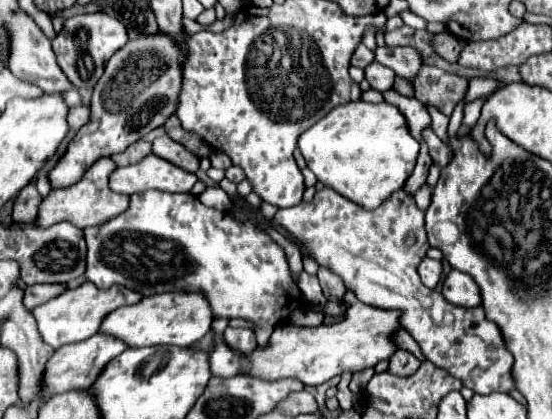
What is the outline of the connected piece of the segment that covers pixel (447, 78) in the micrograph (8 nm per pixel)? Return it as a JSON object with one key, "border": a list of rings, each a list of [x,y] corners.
{"border":[[[424,65],[414,79],[414,89],[418,101],[424,105],[436,105],[446,117],[450,117],[454,107],[464,99],[468,91],[468,79]]]}

